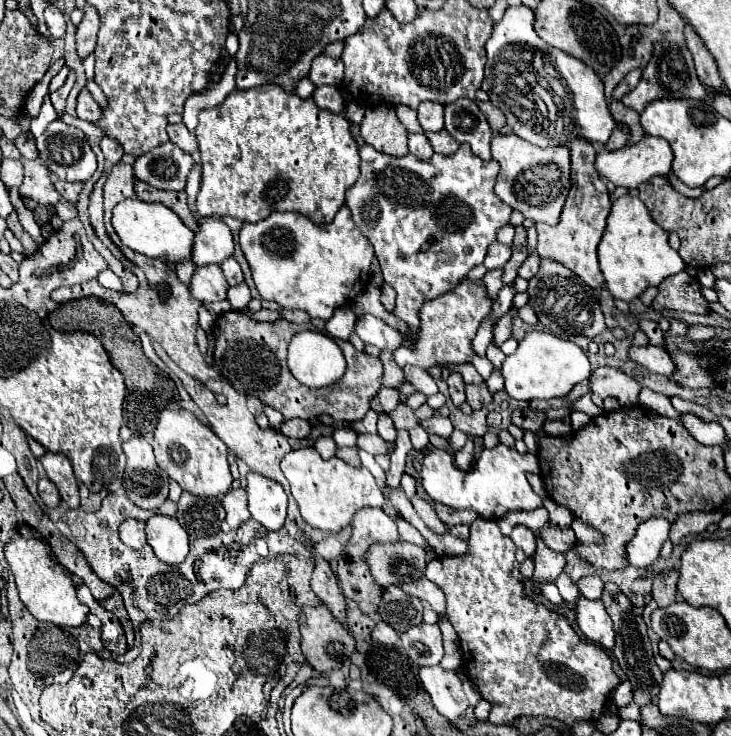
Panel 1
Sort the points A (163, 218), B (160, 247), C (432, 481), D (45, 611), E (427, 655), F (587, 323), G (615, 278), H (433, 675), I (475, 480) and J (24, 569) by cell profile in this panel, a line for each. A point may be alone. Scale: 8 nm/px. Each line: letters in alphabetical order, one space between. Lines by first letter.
A B
C I
D J
E
F
G
H

